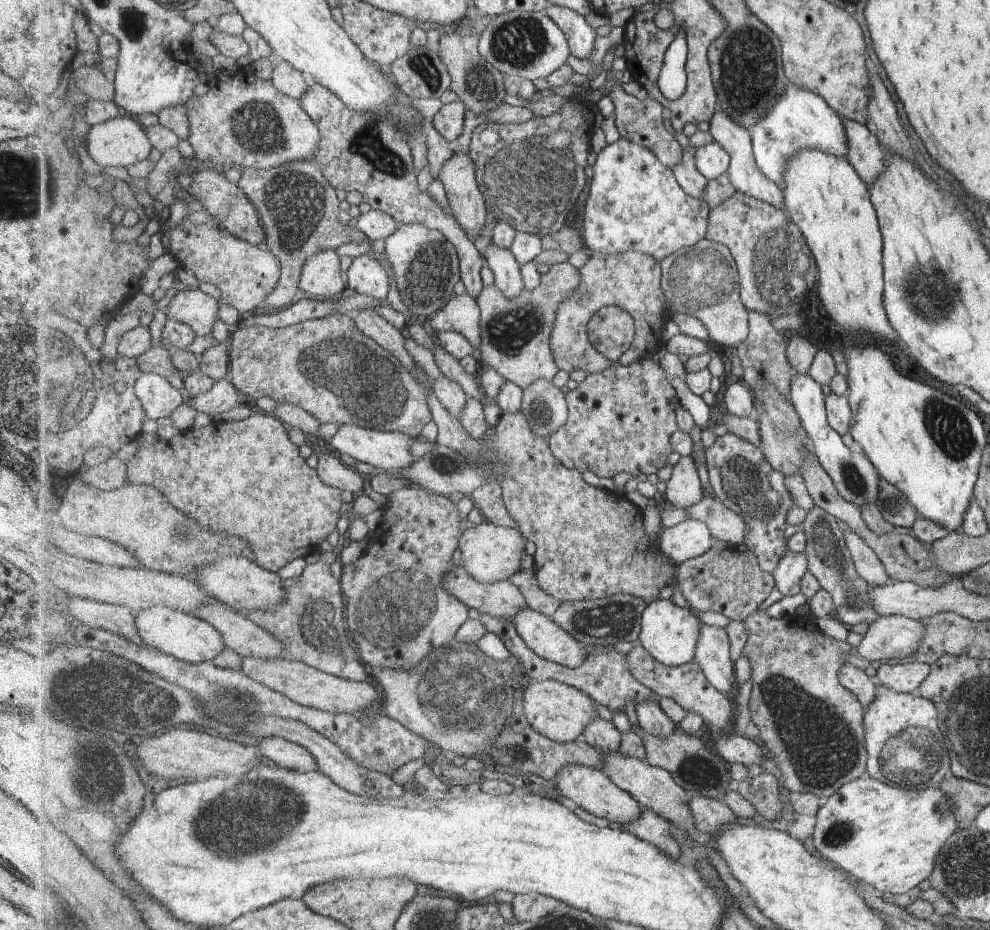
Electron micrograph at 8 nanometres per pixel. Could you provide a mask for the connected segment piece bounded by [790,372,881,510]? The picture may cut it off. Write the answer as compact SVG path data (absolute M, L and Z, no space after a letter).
M795 372L791 382L791 400L797 406L797 412L801 416L801 422L805 426L808 435L814 442L816 456L823 468L831 475L837 490L841 496L852 502L859 509L872 505L880 496L880 474L877 467L865 454L851 452L847 444L843 442L842 434L839 434L828 421L828 410L826 409L826 396L823 386L817 382L810 373L798 374Z

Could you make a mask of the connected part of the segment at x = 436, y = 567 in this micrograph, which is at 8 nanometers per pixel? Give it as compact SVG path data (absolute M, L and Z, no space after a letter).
M414 484L411 488L405 488L405 490L397 490L397 492L388 496L387 505L382 509L375 522L376 535L369 541L362 555L355 562L343 566L341 575L342 592L345 593L349 605L347 624L351 627L350 633L357 641L364 662L368 663L374 673L385 670L386 667L413 671L419 665L419 662L430 656L433 650L451 644L455 640L459 628L470 619L469 606L465 602L461 602L459 598L455 598L453 594L449 594L449 590L445 590L445 577L455 567L453 554L457 554L457 548L460 548L460 538L464 533L461 526L464 521L465 519L462 519L461 514L459 514L457 504L453 504L445 495L431 493L417 484Z

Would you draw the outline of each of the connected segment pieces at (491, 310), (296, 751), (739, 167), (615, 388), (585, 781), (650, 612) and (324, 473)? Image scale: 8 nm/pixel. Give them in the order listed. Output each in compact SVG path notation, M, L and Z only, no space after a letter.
M570 262L551 265L549 272L541 276L539 288L533 292L525 288L521 296L515 298L507 298L495 281L487 285L477 298L481 311L481 344L484 346L478 351L478 357L523 389L533 386L538 379L553 380L560 369L552 348L557 310L561 302L577 294L580 286L581 270Z
M268 738L258 748L265 760L275 766L302 773L320 770L317 758L307 748L284 738Z
M723 109L717 110L717 114L714 114L709 126L713 140L719 142L732 156L732 161L728 168L728 178L732 186L739 192L743 192L743 194L752 195L753 198L769 202L773 206L777 206L777 208L786 209L782 187L767 178L767 174L763 174L763 170L757 164L750 131L745 126L739 126L735 120L729 118Z
M651 357L635 362L617 362L603 372L590 374L566 394L569 418L549 438L553 454L570 469L593 472L599 478L611 479L619 472L632 476L653 474L667 465L672 453L672 436L678 429L679 398L665 370Z
M565 766L554 784L562 791L562 795L570 798L575 805L583 808L589 813L606 818L611 822L632 822L641 816L641 804L626 790L617 786L615 782L601 769L586 766Z
M655 599L648 603L642 616L640 642L652 657L669 667L683 666L696 657L696 648L701 638L701 620L692 608L685 609L673 604L670 599Z
M319 453L317 469L321 478L329 486L350 490L354 495L367 490L366 476L357 472L353 466L346 465L333 454Z

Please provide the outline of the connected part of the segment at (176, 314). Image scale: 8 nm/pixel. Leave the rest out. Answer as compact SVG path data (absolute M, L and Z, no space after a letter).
M179 287L166 313L168 320L188 324L198 336L209 336L219 319L219 301L198 287Z

